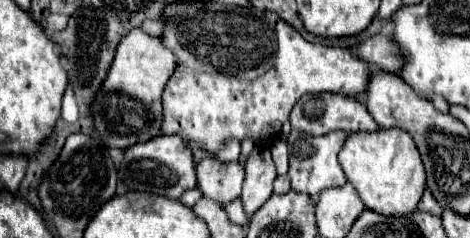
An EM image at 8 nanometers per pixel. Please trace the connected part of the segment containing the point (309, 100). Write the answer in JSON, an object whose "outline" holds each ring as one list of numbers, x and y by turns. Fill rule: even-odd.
{"outline":[[318,93,318,95,304,95,292,109,290,113,290,125,292,129,304,131,308,135,326,135,330,131,376,131,378,125,376,121,372,121,372,117,368,117,368,111,364,109,364,105,360,105,360,101,356,97,348,97,348,95,338,95,338,93]]}

